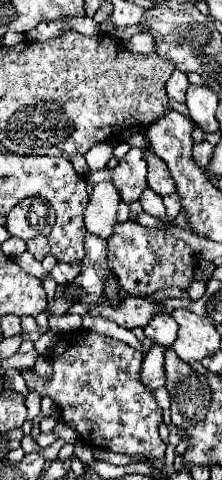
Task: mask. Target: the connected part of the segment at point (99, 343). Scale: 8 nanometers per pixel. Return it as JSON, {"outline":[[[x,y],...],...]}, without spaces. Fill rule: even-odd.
{"outline":[[[70,332],[58,336],[50,358],[54,370],[50,382],[44,382],[32,370],[22,370],[22,376],[30,390],[38,390],[40,396],[50,396],[56,402],[64,422],[74,426],[80,438],[120,454],[144,454],[152,460],[164,458],[166,444],[158,434],[162,408],[140,382],[142,352],[102,334]]]}

